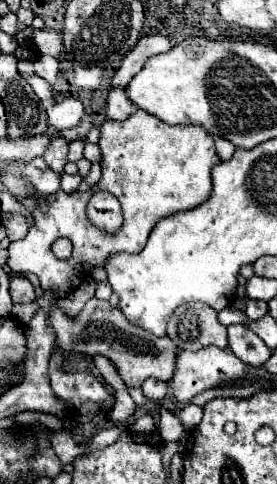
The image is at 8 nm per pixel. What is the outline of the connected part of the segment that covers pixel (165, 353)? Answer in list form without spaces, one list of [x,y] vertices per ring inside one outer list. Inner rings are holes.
[[[92,298],[84,306],[84,310],[76,318],[68,318],[57,303],[54,302],[48,324],[56,332],[56,346],[66,352],[82,352],[82,354],[104,354],[114,362],[118,374],[124,378],[126,386],[140,388],[146,378],[156,378],[169,382],[176,370],[178,346],[168,338],[158,338],[144,328],[132,326],[118,308],[112,308],[106,300]]]

